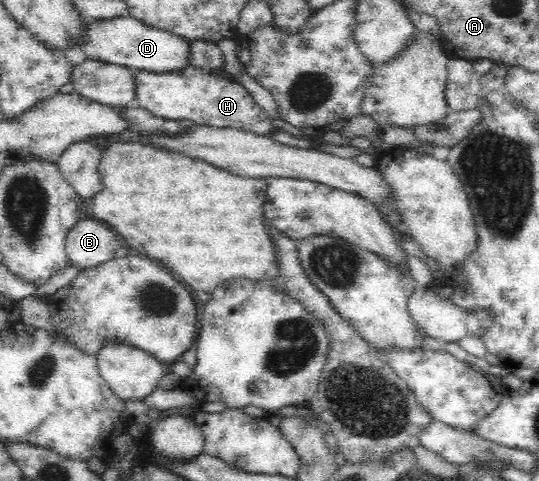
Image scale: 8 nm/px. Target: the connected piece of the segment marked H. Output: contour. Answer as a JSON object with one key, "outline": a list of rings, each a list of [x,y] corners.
{"outline":[[[189,65],[170,73],[135,72],[135,104],[154,117],[172,121],[191,121],[195,127],[236,128],[272,138],[277,127],[273,119],[257,104],[251,93],[239,83],[210,70]]]}

